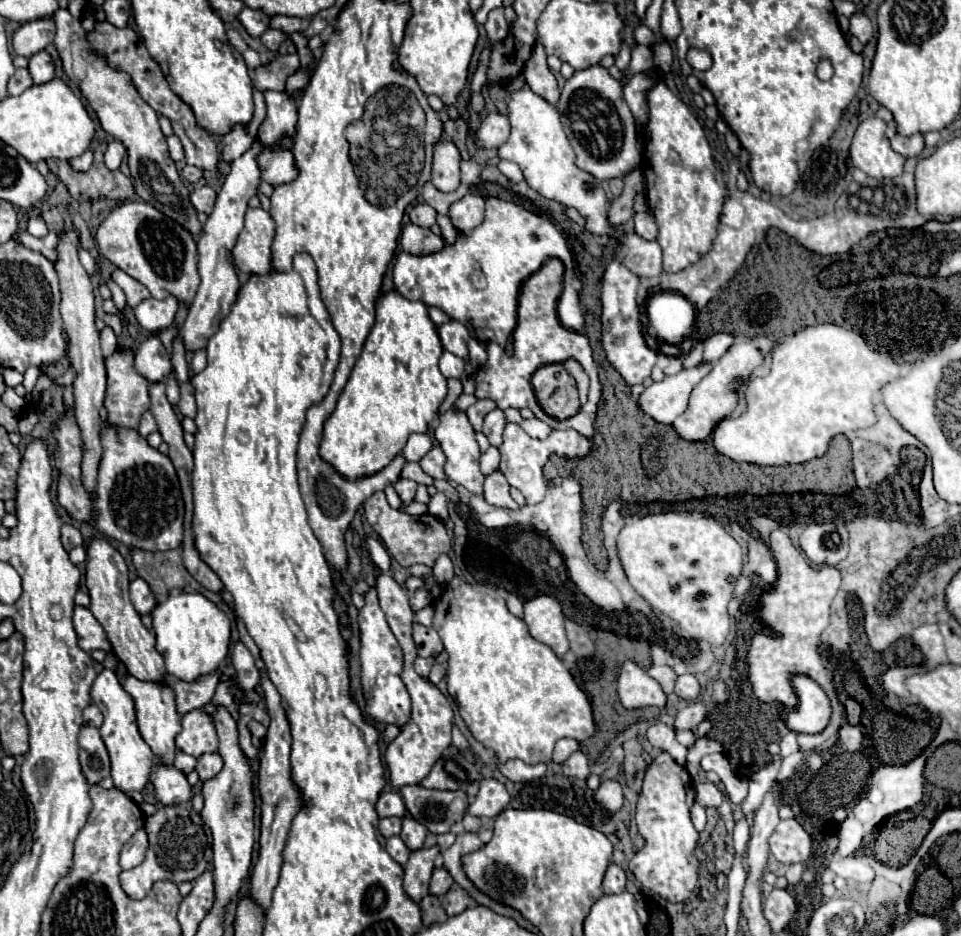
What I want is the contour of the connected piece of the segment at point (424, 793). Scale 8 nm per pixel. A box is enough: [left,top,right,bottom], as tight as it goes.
[400,785,468,835]

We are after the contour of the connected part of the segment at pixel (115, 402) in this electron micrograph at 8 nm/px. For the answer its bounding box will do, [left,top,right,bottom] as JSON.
[106,349,150,429]

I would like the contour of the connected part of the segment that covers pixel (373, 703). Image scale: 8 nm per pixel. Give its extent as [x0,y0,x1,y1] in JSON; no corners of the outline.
[358,587,410,729]

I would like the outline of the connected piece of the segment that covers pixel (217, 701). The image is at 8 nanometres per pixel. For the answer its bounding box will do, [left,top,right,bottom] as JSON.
[210,683,234,707]

